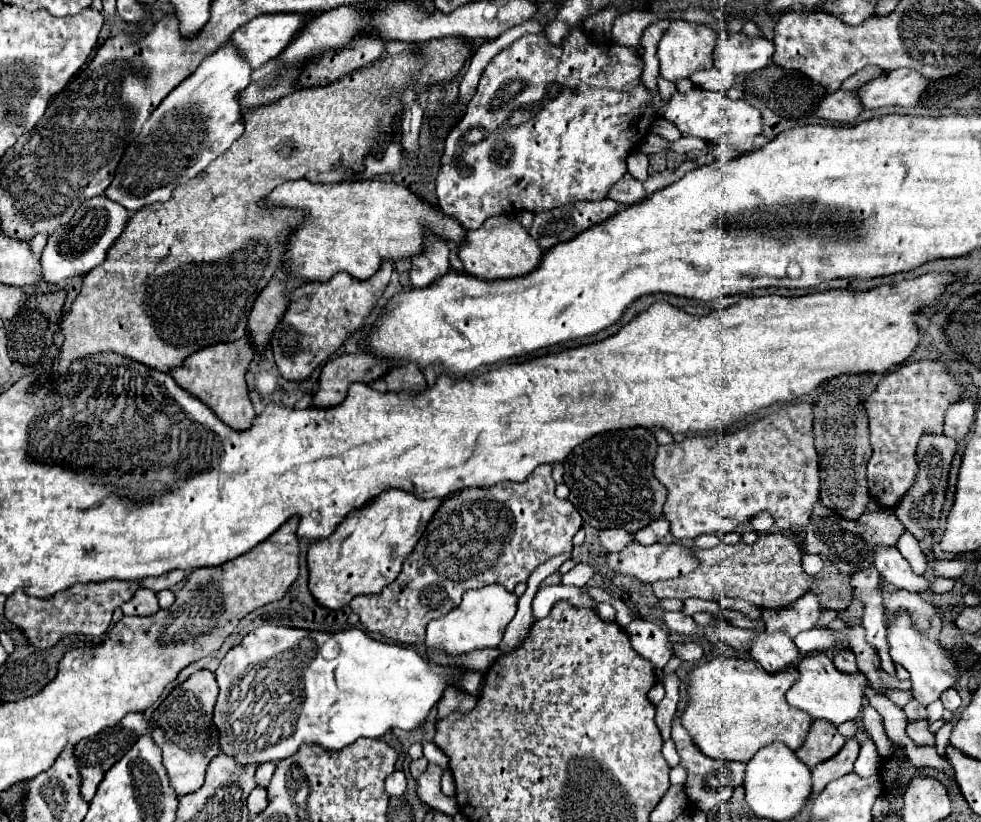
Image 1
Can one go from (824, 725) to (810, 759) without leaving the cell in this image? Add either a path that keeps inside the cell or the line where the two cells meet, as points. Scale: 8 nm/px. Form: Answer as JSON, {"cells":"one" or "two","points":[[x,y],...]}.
{"cells":"one","points":[[814,742]]}

